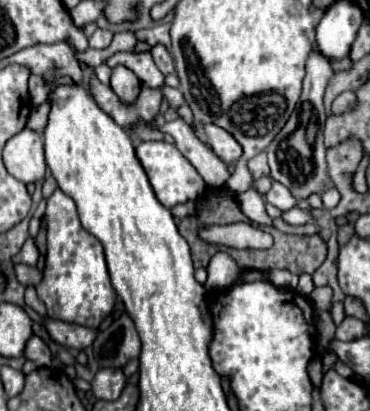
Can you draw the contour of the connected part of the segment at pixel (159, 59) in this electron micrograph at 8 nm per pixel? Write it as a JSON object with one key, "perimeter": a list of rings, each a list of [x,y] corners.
{"perimeter":[[[155,46],[155,48],[151,48],[151,54],[153,54],[153,60],[155,60],[157,68],[163,72],[163,76],[175,72],[173,58],[171,58],[171,54],[165,50],[165,46]]]}

